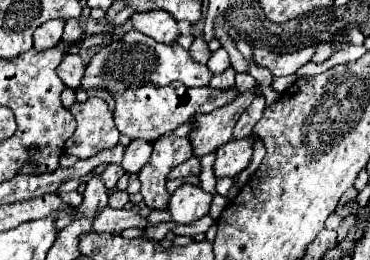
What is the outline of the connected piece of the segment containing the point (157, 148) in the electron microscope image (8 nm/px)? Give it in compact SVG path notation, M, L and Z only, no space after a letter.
M170 133L152 143L150 161L140 169L138 177L142 183L142 197L150 209L166 209L168 193L166 193L166 177L168 173L192 157L190 141L182 135Z

